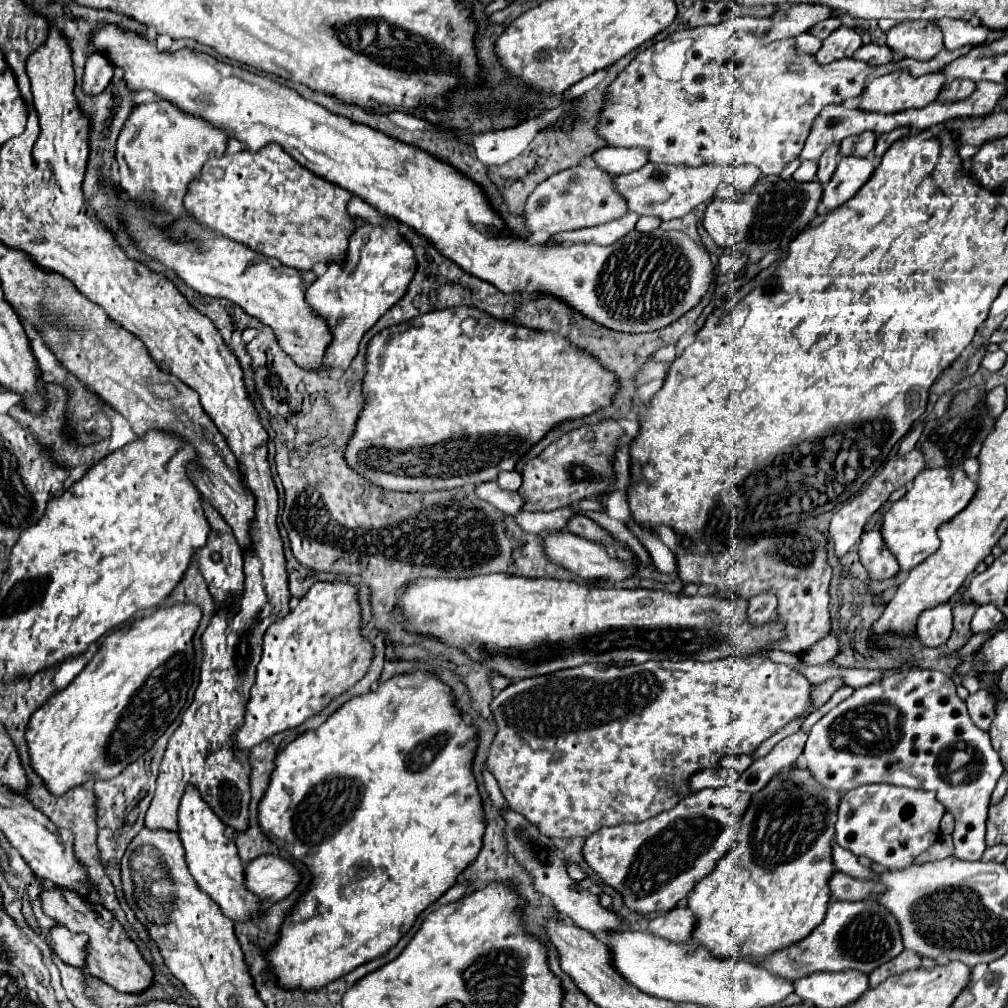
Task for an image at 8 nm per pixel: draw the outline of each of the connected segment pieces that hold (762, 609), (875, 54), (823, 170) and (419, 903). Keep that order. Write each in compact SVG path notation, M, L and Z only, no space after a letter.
M759 594L749 600L749 618L755 624L763 624L775 612L777 596L775 594Z
M865 44L865 46L861 46L859 50L855 50L853 58L855 58L855 60L863 60L863 62L867 62L867 64L879 66L879 64L889 64L889 62L893 62L895 54L893 54L891 48L887 48L887 46Z
M833 144L833 148L827 148L827 152L823 152L823 156L817 160L819 170L817 170L817 180L821 184L827 184L837 168L837 156L839 156L839 144Z
M413 670L393 676L387 682L379 682L377 690L373 692L351 698L341 708L337 708L317 730L307 730L277 754L269 788L259 804L259 824L271 842L275 842L279 848L285 848L293 858L301 860L313 874L307 894L297 902L293 912L287 916L287 922L283 922L281 936L277 940L279 944L275 944L267 956L271 966L275 966L275 974L279 976L279 984L283 984L283 988L321 988L331 980L345 976L355 966L383 956L399 942L399 936L403 936L403 932L415 924L417 916L457 882L459 872L463 872L463 868L475 860L479 848L483 846L485 828L483 802L473 776L477 744L477 728L463 722L463 714L457 708L457 698L451 688L433 674Z

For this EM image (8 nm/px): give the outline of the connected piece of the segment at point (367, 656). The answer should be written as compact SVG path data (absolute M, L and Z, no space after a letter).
M315 582L295 610L265 632L257 680L237 744L251 750L269 736L295 728L359 682L373 660L373 644L361 634L361 604L349 582Z

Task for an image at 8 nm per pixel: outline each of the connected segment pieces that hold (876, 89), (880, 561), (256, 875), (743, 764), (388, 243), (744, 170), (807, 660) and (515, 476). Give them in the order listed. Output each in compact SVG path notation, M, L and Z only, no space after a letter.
M895 70L889 74L883 74L875 80L871 80L871 84L867 84L867 88L861 92L861 110L867 112L883 112L883 114L893 114L893 112L903 112L909 108L923 108L927 104L931 104L933 100L937 100L943 84L947 82L947 78L943 76L943 72L931 72L925 76L911 76L907 70Z
M881 518L865 530L859 544L861 562L873 580L885 580L899 572L899 564L895 556L891 556L891 552L887 552L887 546L883 544L879 526L881 526Z
M273 854L259 856L245 868L245 886L267 906L287 898L299 882L299 870Z
M741 754L741 756L727 756L723 758L721 766L727 770L735 770L737 774L743 774L753 764L753 754Z
M395 222L387 224L361 224L349 238L349 250L345 266L329 264L327 272L317 278L305 294L305 300L331 324L333 342L323 358L325 368L345 370L357 356L361 338L375 322L393 308L409 288L409 282L417 270L417 260L411 244L399 234Z
M729 166L725 168L723 182L733 186L737 192L745 192L757 184L759 176L761 172L755 166Z
M825 636L819 644L813 644L803 656L801 656L801 662L807 664L807 666L815 666L815 664L823 664L823 662L829 662L835 652L839 650L839 640L835 636Z
M501 472L497 478L499 486L505 490L519 490L521 486L521 474L519 472Z

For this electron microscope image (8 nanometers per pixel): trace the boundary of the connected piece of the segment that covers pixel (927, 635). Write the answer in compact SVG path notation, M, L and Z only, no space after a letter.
M943 602L943 604L933 606L927 612L919 614L915 632L919 634L919 638L925 646L937 648L937 646L945 644L947 638L951 636L951 628L953 628L951 620L953 620L951 618L951 604Z

